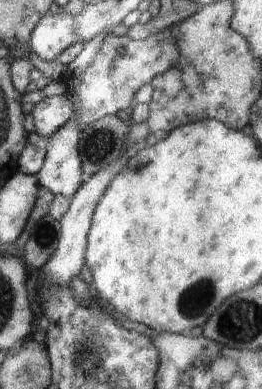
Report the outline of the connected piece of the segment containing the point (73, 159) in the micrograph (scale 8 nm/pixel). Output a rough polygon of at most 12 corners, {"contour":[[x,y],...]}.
{"contour":[[71,118],[46,145],[38,183],[72,198],[84,182]]}

